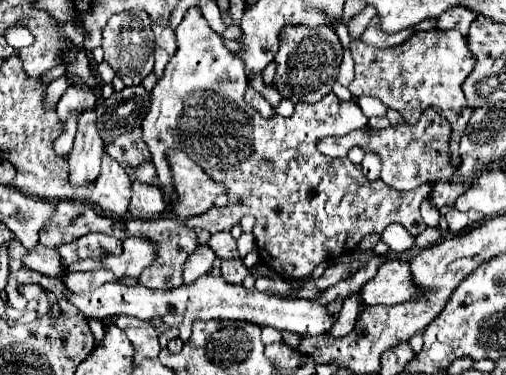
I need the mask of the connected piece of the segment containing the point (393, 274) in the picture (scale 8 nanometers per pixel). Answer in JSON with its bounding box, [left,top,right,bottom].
[361,260,421,304]

